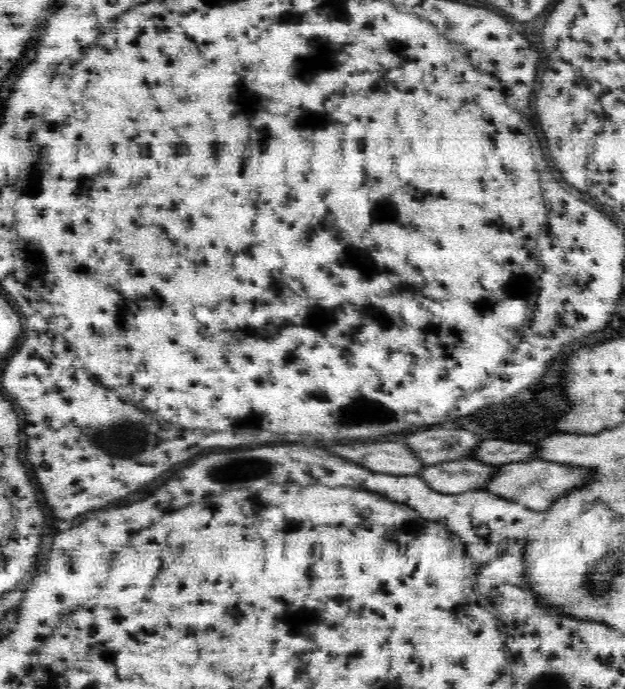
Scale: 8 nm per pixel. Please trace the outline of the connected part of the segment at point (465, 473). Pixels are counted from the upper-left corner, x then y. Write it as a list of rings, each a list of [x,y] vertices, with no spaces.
[[[478,460],[442,462],[436,466],[426,466],[420,477],[432,490],[442,494],[460,494],[483,490],[499,467]]]

